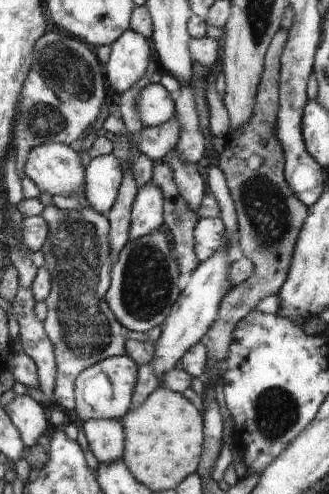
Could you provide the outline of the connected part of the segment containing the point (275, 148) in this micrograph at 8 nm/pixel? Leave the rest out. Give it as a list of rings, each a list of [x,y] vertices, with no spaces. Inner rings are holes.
[[[282,26],[278,30],[278,33],[274,35],[273,41],[266,51],[265,73],[262,74],[261,85],[258,86],[254,115],[250,119],[250,122],[243,127],[243,131],[233,131],[231,135],[227,135],[225,149],[220,153],[221,157],[219,157],[219,169],[224,173],[229,195],[231,195],[236,209],[239,247],[241,248],[242,256],[253,261],[253,275],[248,277],[243,283],[232,286],[232,289],[222,301],[217,321],[210,327],[209,333],[201,339],[207,349],[208,359],[206,370],[201,377],[202,383],[207,385],[207,389],[204,389],[204,391],[211,389],[211,383],[215,386],[217,379],[220,377],[221,363],[227,357],[235,326],[247,314],[256,309],[257,303],[261,299],[265,299],[265,297],[269,297],[270,295],[277,295],[281,286],[285,283],[287,273],[289,273],[289,268],[293,263],[295,244],[297,243],[297,239],[299,239],[301,228],[305,225],[305,219],[307,219],[308,207],[305,207],[299,201],[297,195],[290,188],[289,181],[286,179],[285,152],[277,136],[278,111],[281,106],[281,57],[287,41],[289,41],[289,31],[285,26]],[[253,155],[258,155],[261,158],[261,165],[257,170],[250,169],[247,165],[247,160]]]

